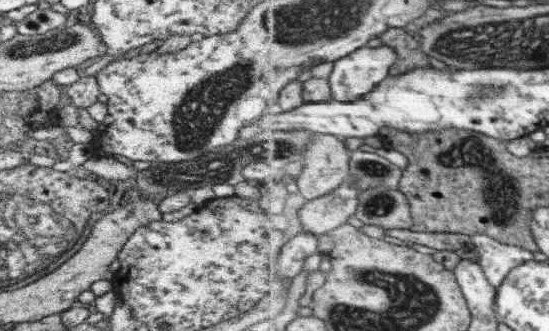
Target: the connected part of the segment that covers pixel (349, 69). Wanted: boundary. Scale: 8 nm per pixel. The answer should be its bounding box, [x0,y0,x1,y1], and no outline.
[329,44,399,103]

